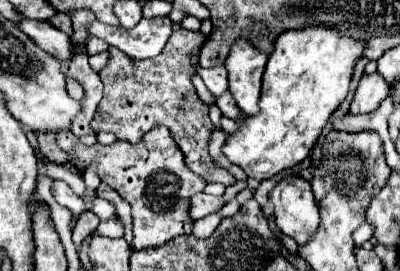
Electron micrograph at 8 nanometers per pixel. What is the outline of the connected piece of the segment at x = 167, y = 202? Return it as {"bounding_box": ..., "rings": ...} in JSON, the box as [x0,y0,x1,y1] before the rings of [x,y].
{"bounding_box":[37,126,205,250],"rings":[[[157,126],[149,130],[139,144],[131,142],[113,142],[111,146],[75,146],[73,156],[65,154],[53,134],[37,134],[41,152],[55,164],[65,164],[67,160],[81,160],[85,166],[89,166],[93,160],[99,162],[97,174],[99,178],[109,184],[123,200],[131,204],[133,214],[133,250],[145,250],[153,246],[163,246],[167,240],[189,234],[193,230],[193,220],[189,218],[189,198],[193,194],[203,192],[205,180],[197,174],[193,174],[183,160],[183,154],[175,140],[171,138],[171,132],[165,126]]]}

